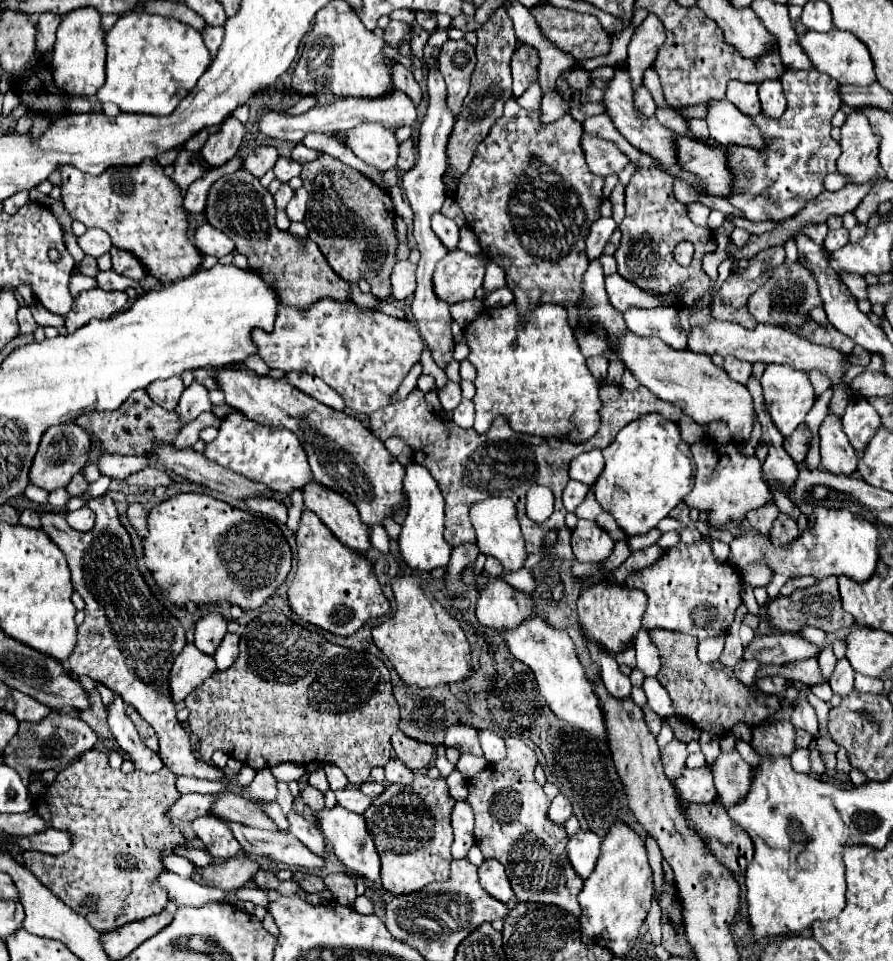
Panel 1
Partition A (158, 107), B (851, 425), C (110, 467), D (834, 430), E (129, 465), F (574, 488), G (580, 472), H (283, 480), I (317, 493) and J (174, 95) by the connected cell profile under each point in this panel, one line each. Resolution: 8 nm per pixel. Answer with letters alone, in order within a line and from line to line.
A J
B
C E
D
F
G
H
I

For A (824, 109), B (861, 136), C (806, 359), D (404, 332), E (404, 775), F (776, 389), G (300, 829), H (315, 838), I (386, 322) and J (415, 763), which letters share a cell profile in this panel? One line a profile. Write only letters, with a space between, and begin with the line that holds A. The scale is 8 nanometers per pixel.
A
B
C
D I
E
F
G H
J

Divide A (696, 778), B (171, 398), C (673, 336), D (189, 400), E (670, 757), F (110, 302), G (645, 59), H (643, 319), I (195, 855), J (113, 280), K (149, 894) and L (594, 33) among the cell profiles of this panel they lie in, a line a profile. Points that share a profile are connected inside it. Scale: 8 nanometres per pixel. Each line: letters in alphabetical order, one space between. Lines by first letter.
A
B
C H
D
E
F
G
I
J
K
L

